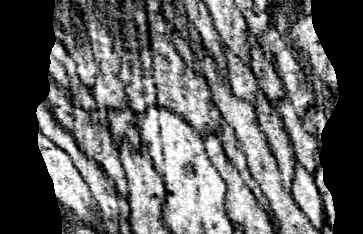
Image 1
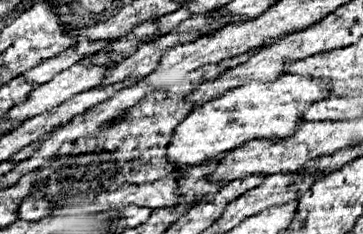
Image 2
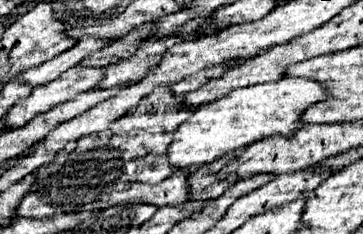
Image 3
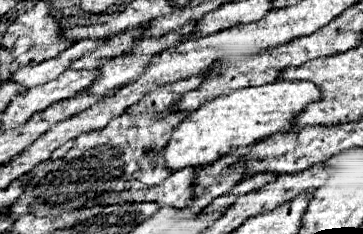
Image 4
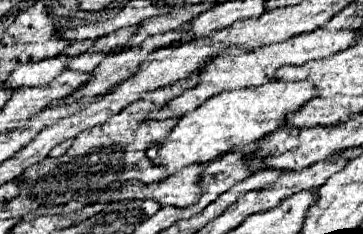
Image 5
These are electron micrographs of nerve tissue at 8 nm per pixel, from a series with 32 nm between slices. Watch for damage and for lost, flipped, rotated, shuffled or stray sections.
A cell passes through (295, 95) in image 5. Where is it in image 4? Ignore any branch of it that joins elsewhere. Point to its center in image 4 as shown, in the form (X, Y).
(243, 118)

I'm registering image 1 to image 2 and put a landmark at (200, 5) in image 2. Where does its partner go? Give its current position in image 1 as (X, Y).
(300, 134)

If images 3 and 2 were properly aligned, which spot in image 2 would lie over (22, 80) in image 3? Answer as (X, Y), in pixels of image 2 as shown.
(17, 81)

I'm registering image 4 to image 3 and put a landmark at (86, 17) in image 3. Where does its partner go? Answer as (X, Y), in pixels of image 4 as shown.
(87, 17)

